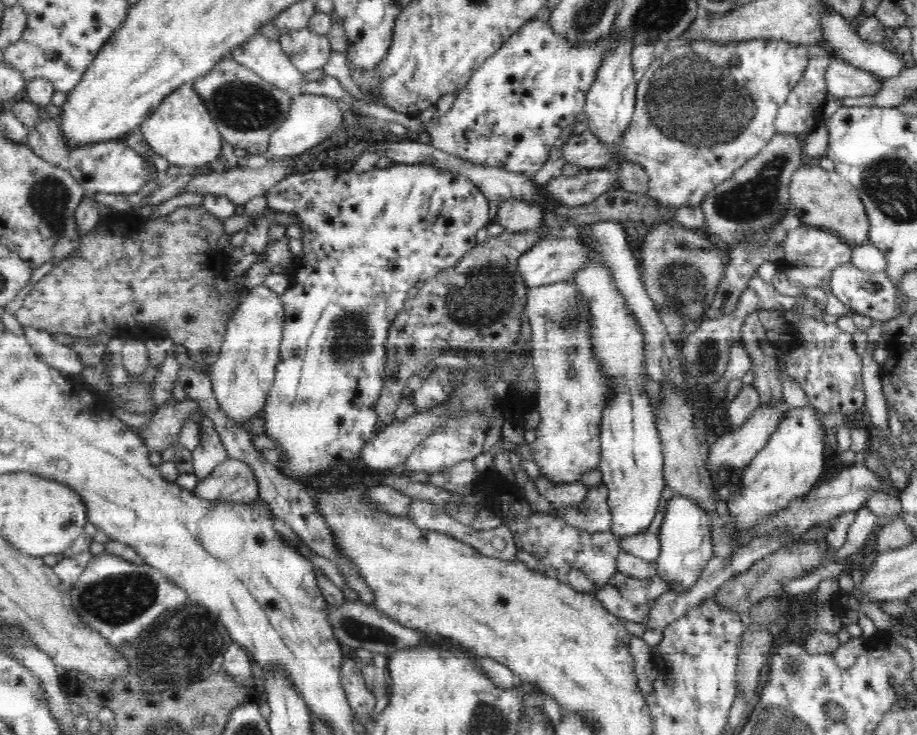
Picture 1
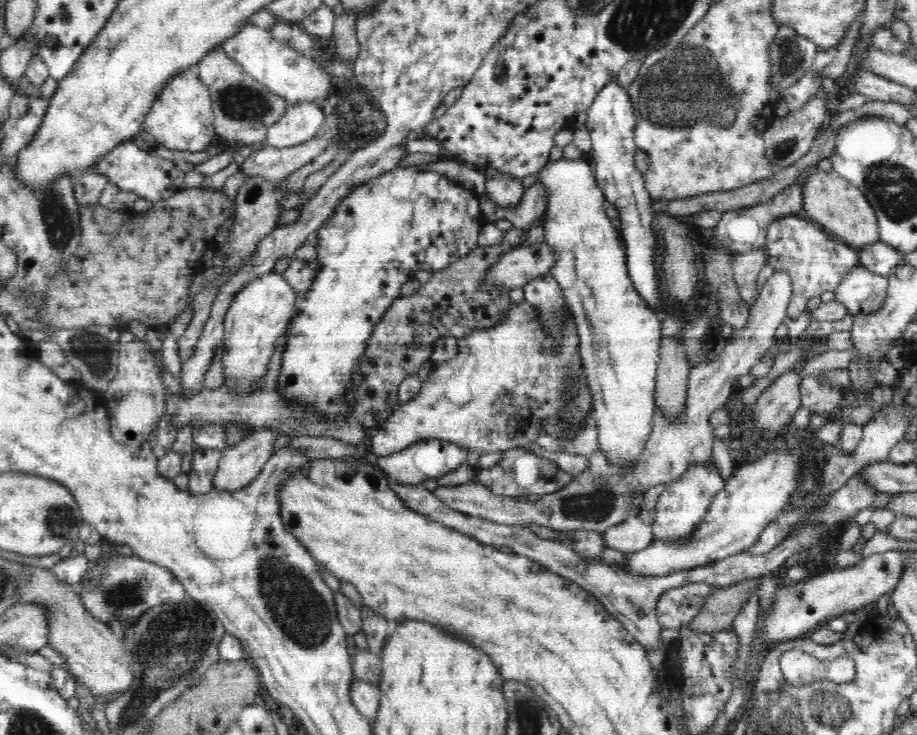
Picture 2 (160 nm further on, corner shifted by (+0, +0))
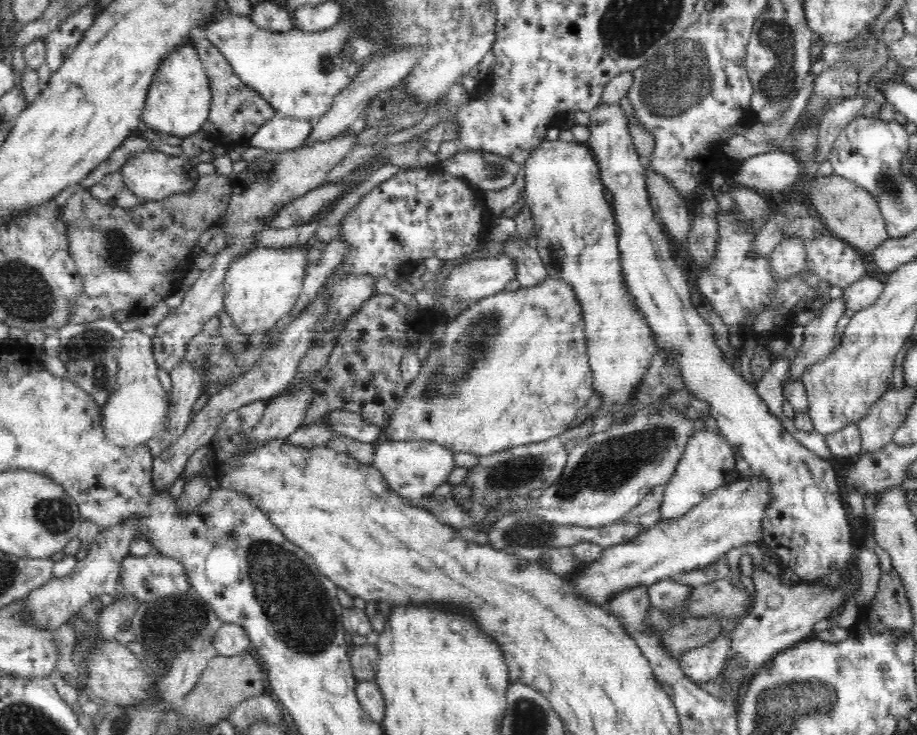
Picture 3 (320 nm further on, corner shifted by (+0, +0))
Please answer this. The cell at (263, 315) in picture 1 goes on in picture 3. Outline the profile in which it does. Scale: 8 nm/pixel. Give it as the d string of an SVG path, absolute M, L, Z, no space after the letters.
M256 247L229 264L223 278L224 310L232 318L233 327L240 334L246 334L248 345L252 341L260 342L264 333L270 334L278 320L293 310L302 292L306 270L313 262L308 258L306 247Z

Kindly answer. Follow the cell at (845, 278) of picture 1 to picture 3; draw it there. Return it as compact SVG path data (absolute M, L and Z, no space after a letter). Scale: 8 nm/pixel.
M862 276L860 280L843 289L842 297L846 308L852 312L860 311L874 304L883 293L885 284L872 276Z

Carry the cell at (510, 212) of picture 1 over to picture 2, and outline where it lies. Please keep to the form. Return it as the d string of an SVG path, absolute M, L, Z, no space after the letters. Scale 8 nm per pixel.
M485 169L486 187L485 194L498 206L511 207L520 202L526 188L522 186L522 180L511 177L498 171L492 172Z

